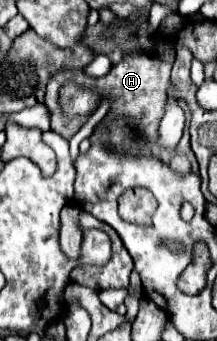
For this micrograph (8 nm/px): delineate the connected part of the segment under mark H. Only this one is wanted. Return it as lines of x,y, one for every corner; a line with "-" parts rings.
132,53
132,55
126,55
120,63
112,65
108,75
98,77
98,79
88,77
82,69
60,69
48,81
46,95
44,95
44,101
42,101
52,115
52,131
60,133
64,139
70,139
86,123
86,119
80,119
80,123
68,123
68,127
64,127
64,123
60,123
60,107
56,103
58,89
64,85
64,81
76,81
76,83
84,83
86,87
96,87
102,93
102,97
114,95
112,111
116,111
116,115
124,115
124,117
132,119
140,133
154,139
154,135
158,133
158,123
164,115
164,105
166,105
166,97
168,97
168,87
170,87
170,67
172,67
170,63
156,61
148,55
134,55

